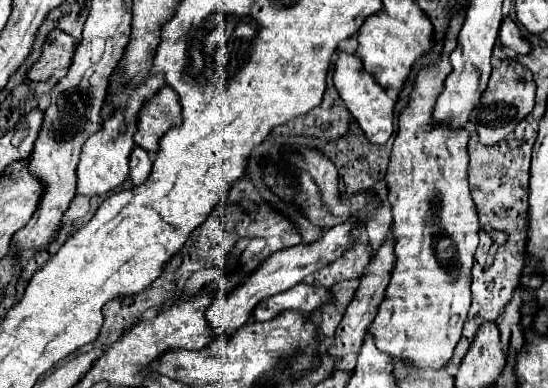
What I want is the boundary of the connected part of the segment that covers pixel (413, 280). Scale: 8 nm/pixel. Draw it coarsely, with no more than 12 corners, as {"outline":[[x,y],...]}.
{"outline":[[419,70],[385,176],[395,266],[369,334],[445,368],[471,304],[469,132],[429,122]]}

